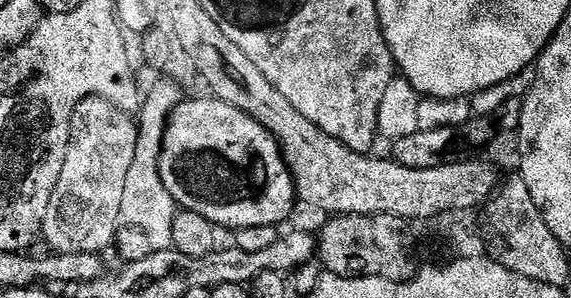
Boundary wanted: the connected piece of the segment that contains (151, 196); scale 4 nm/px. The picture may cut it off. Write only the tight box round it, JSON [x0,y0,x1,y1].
[115,81,185,262]

